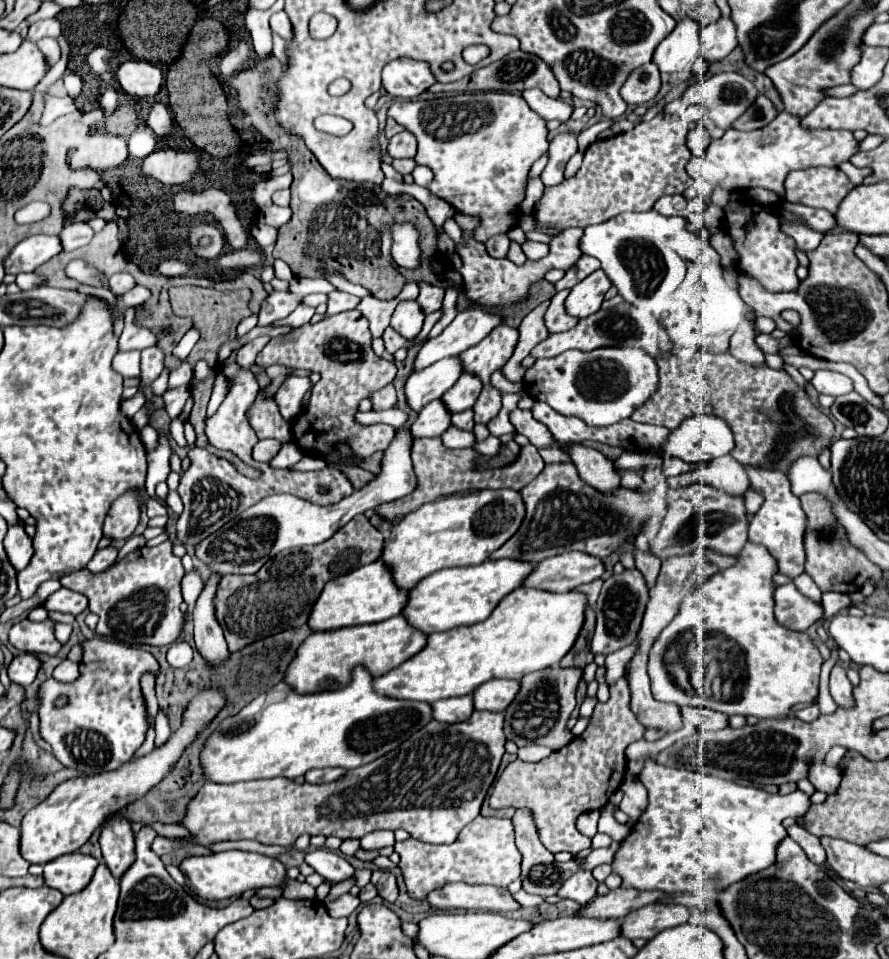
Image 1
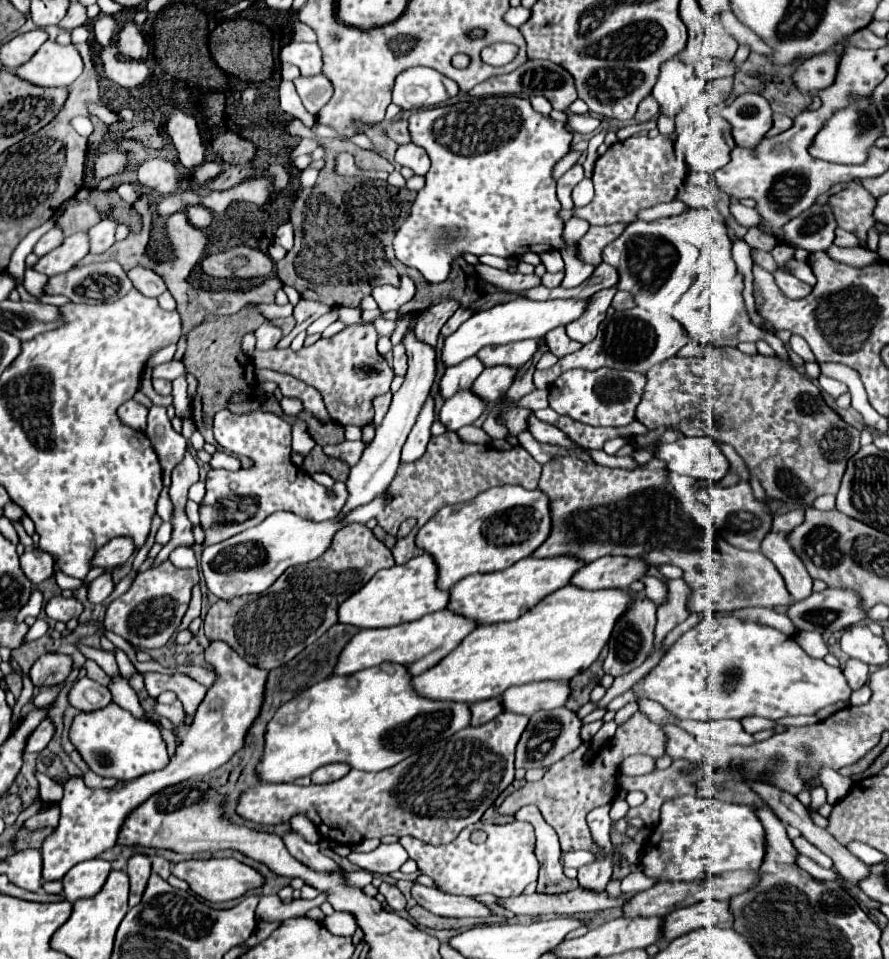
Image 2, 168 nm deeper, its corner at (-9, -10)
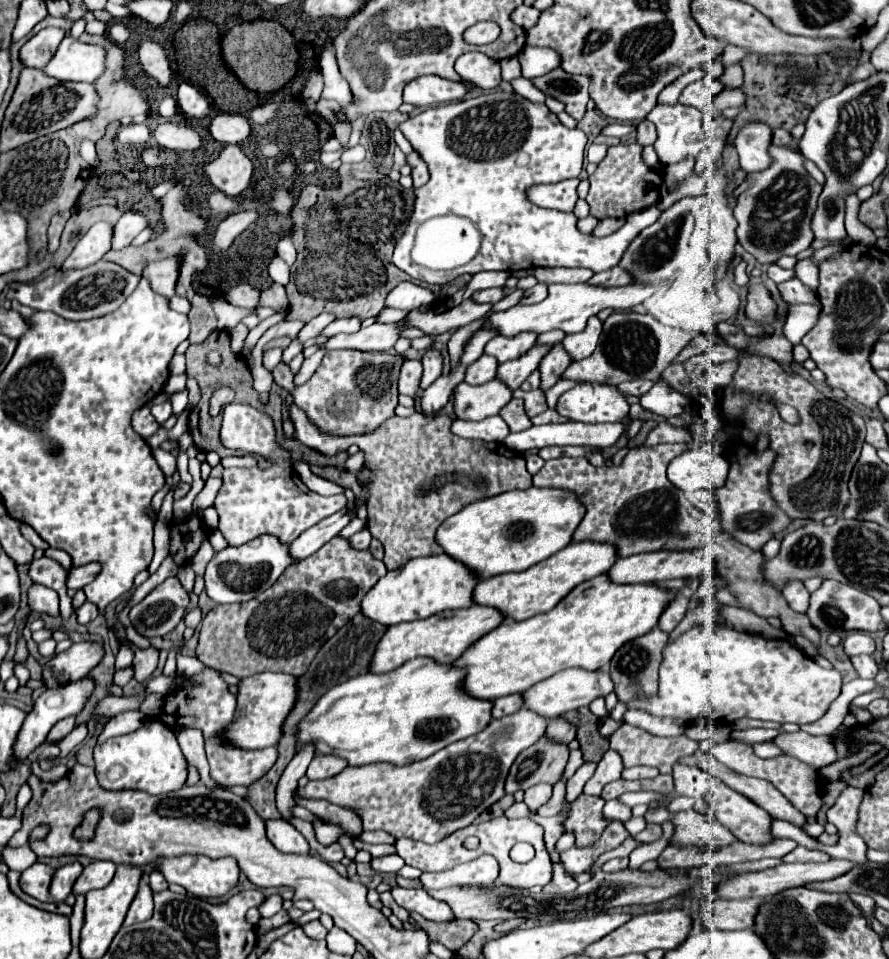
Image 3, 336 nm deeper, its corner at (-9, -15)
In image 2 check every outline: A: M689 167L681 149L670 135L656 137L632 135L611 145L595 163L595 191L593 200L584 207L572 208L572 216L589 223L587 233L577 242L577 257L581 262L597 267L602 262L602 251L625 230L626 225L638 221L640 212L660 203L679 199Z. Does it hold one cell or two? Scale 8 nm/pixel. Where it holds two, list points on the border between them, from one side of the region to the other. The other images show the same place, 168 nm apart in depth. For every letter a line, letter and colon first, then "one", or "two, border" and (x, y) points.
A: two, border (590, 226), (612, 224), (614, 222), (620, 222), (625, 226)

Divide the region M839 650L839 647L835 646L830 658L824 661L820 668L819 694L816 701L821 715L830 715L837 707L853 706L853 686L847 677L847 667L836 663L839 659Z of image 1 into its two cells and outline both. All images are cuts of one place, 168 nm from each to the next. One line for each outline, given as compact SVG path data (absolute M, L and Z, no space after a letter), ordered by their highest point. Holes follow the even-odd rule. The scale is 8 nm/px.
M835 646L835 648L831 651L831 656L828 660L824 661L822 663L822 667L820 668L820 685L818 685L819 694L816 698L817 704L820 709L820 714L832 714L838 707L838 705L835 704L834 699L831 696L830 690L829 690L829 675L832 672L831 669L833 669L834 665L837 664L836 662L839 659L838 651L839 647Z
M835 664L829 677L829 690L838 707L851 708L853 706L853 686L847 677L846 665Z

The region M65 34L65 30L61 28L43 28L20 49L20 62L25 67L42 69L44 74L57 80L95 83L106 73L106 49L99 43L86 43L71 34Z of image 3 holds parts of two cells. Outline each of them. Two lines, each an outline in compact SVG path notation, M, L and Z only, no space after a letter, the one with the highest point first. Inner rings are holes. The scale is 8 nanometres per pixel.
M50 26L35 34L20 49L20 62L25 67L42 69L55 56L56 48L65 38L65 30Z
M67 34L42 71L65 82L95 83L106 73L106 57L107 51L99 43L86 43Z

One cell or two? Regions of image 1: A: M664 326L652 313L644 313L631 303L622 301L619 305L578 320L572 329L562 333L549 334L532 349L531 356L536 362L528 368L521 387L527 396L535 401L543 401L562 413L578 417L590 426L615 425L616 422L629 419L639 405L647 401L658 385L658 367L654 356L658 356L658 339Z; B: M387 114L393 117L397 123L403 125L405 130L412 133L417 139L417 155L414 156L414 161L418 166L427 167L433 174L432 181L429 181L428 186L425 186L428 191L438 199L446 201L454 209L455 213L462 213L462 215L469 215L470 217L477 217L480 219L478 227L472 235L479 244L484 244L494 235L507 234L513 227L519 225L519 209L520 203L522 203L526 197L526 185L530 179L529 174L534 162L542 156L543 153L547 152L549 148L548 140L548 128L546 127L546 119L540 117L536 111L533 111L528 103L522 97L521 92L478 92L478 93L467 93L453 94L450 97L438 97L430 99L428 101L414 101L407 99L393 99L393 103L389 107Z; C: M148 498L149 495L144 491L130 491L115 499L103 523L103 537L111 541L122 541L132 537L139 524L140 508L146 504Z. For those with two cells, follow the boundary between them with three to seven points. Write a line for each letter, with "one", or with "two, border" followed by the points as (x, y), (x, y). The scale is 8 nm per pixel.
A: two, border (652, 358), (641, 348), (601, 347), (589, 351), (569, 349), (556, 356), (536, 360)
B: one
C: one

